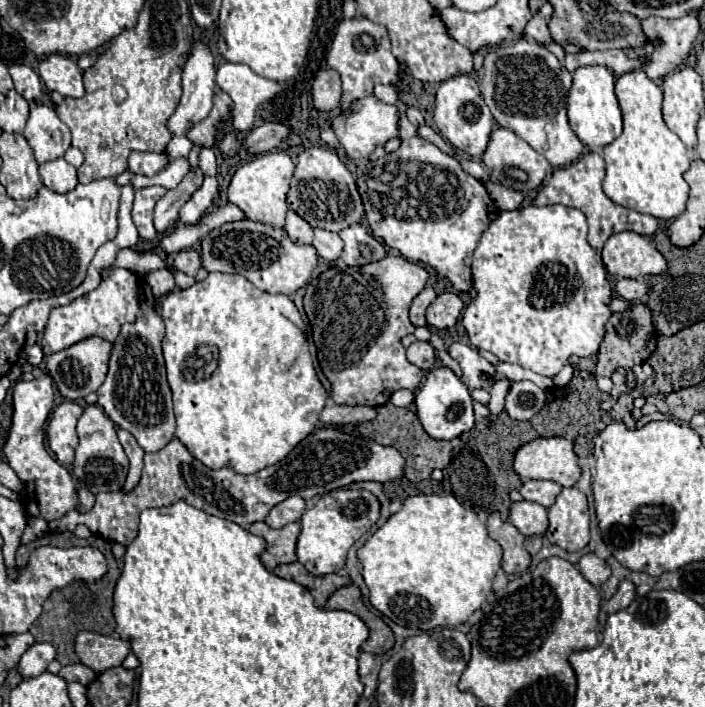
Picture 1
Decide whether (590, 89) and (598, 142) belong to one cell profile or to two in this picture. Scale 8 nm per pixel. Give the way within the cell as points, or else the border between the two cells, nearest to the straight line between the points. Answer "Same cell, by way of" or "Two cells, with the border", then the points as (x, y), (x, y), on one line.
Same cell, by way of (597, 108), (591, 133)

